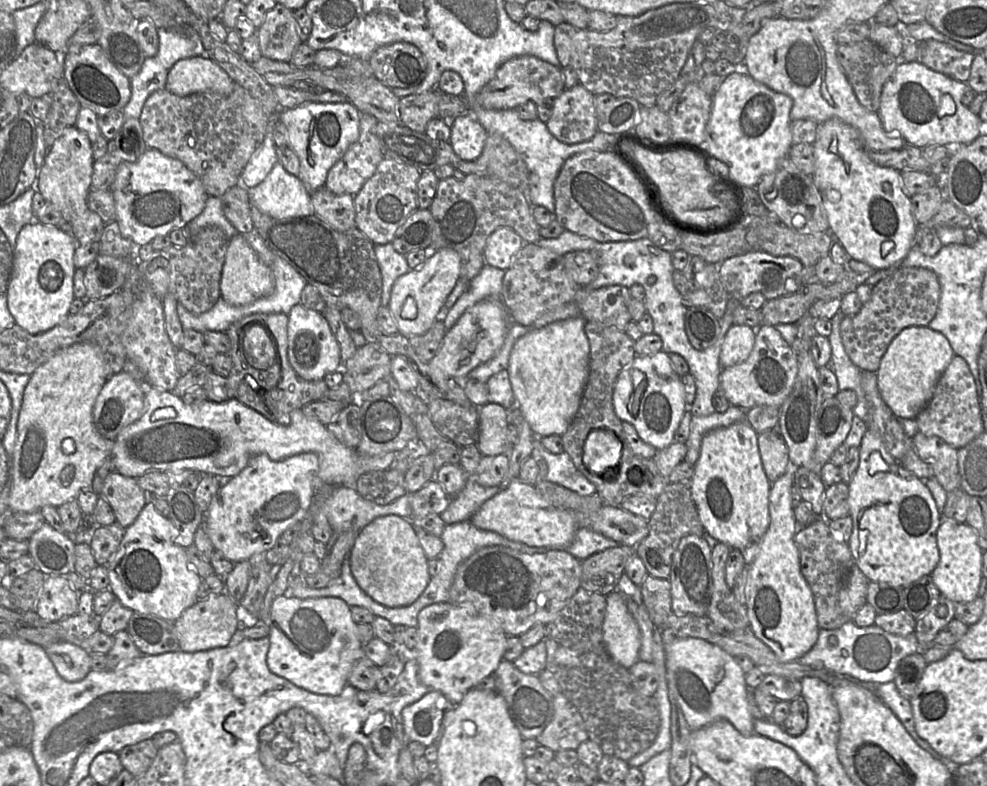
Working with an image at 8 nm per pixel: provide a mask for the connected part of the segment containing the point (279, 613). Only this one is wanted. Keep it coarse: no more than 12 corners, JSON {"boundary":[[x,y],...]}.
{"boundary":[[337,597],[274,599],[269,670],[340,695],[365,656]]}

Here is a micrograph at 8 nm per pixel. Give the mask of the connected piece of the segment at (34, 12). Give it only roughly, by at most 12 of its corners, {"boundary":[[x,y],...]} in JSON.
{"boundary":[[41,1],[11,14],[16,56],[35,43],[46,11]]}

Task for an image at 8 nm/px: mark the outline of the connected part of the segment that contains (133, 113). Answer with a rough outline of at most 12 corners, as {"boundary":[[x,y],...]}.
{"boundary":[[158,28],[157,54],[130,78],[125,119],[165,88],[177,61],[205,55],[194,30]]}

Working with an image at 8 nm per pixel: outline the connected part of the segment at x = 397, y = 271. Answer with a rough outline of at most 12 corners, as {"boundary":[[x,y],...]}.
{"boundary":[[391,243],[374,245],[382,277],[381,306],[394,282],[410,268]]}

